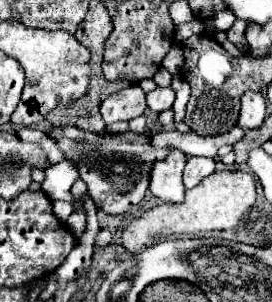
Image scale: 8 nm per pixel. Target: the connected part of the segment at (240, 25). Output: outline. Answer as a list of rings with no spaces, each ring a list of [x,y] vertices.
[[[239,19],[239,21],[235,21],[233,25],[231,25],[231,29],[227,31],[227,39],[231,41],[231,43],[235,43],[237,47],[239,47],[239,51],[247,51],[247,39],[245,39],[245,29],[247,29],[247,23],[243,23],[243,19]]]

